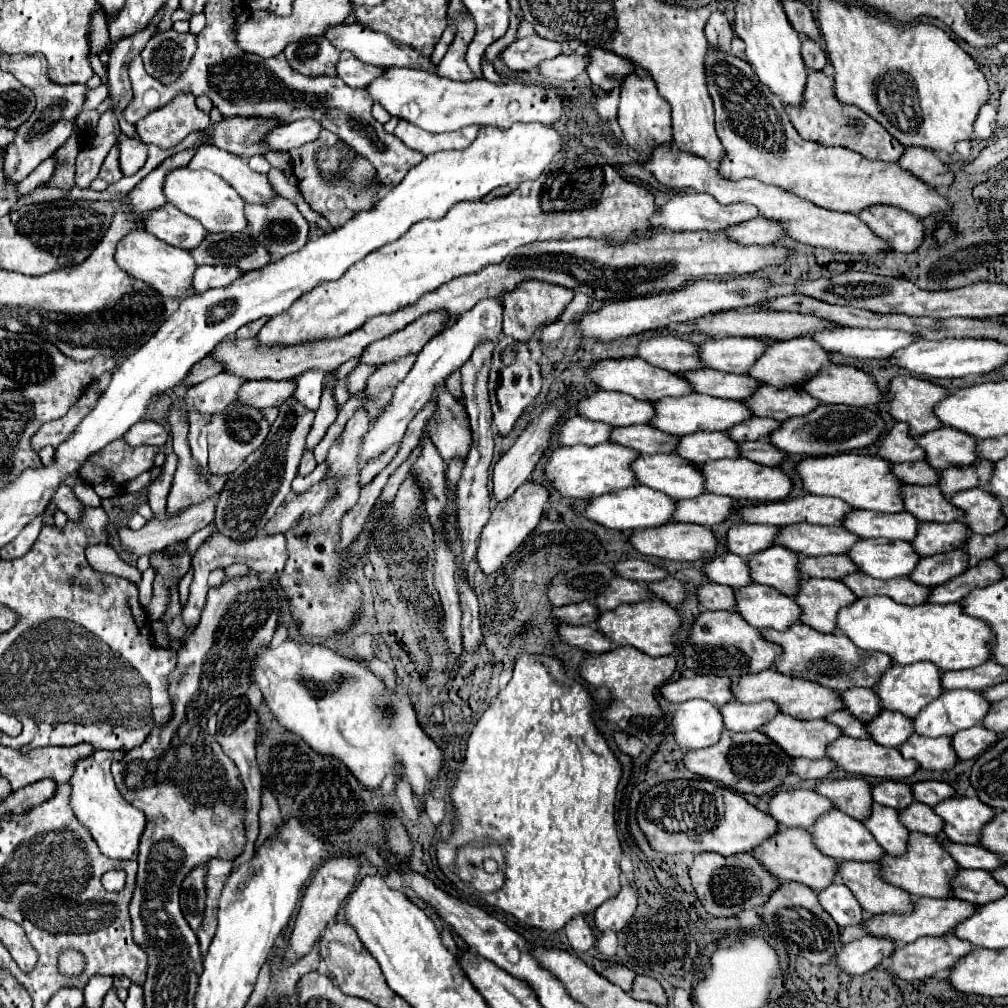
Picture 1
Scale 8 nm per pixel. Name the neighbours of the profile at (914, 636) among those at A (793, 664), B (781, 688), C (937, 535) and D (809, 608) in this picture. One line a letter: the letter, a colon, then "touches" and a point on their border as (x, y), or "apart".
A: touches (863, 649)
B: apart
C: apart
D: touches (842, 610)

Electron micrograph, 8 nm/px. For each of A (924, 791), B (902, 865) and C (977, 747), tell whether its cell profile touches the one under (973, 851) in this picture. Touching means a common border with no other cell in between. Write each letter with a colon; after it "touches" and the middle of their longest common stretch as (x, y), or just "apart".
A: apart
B: touches (951, 855)
C: apart

